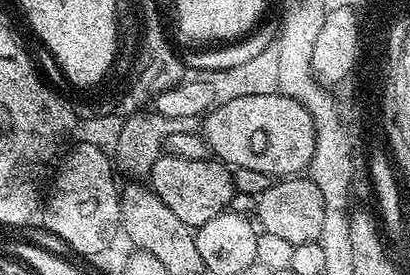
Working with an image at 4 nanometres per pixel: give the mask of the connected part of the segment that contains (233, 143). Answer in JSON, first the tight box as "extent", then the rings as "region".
{"extent":[200,93,317,176],"region":[[[281,93],[246,95],[238,99],[230,99],[227,102],[218,102],[205,115],[200,130],[209,146],[209,153],[217,161],[225,162],[231,168],[235,166],[252,168],[256,172],[264,172],[271,176],[301,175],[309,167],[317,140],[312,115],[295,99]]]}

